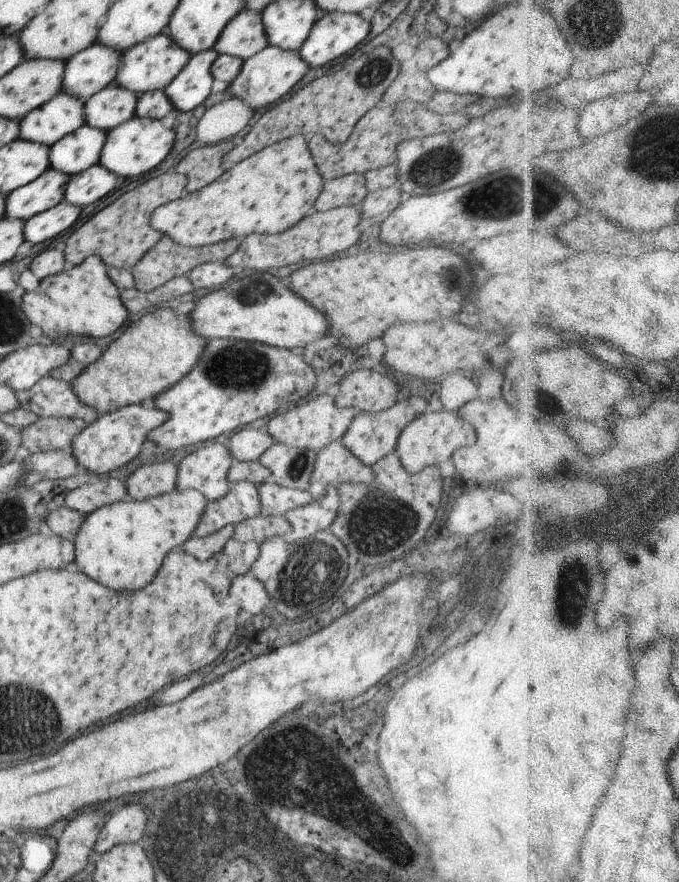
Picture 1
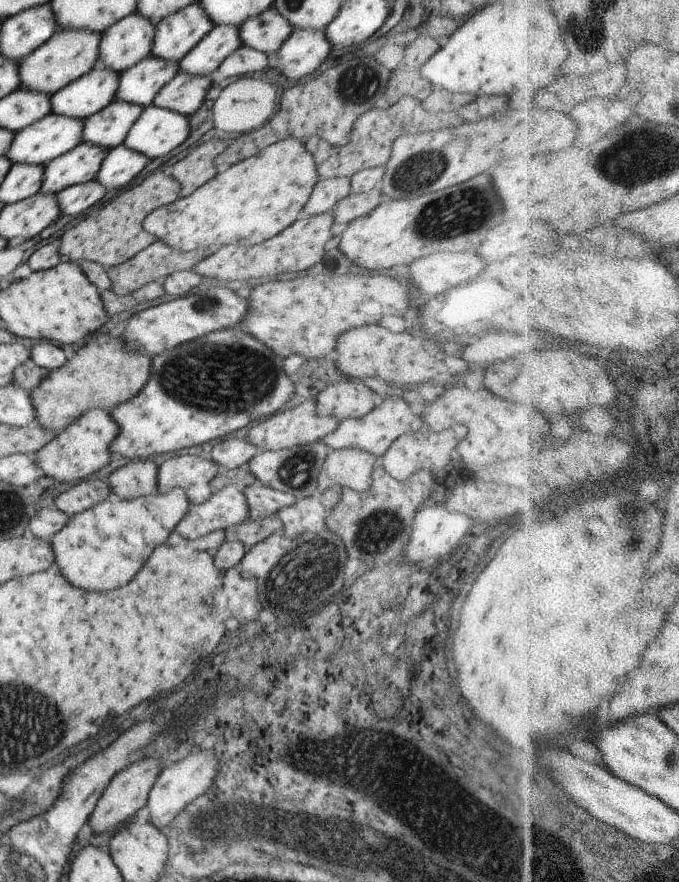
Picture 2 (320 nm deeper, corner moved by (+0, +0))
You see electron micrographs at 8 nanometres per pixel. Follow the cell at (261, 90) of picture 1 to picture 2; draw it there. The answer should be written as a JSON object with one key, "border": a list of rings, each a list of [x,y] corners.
{"border":[[[293,28],[290,37],[276,54],[283,80],[302,81],[311,78],[333,49],[325,30],[300,30]]]}

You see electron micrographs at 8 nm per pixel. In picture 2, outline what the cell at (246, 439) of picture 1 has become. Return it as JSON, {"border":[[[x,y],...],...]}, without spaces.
{"border":[[[242,430],[242,436],[230,436],[230,438],[222,440],[213,446],[208,455],[211,461],[221,467],[221,471],[230,471],[247,465],[259,451],[254,444],[248,442],[247,437],[244,437],[244,430]]]}

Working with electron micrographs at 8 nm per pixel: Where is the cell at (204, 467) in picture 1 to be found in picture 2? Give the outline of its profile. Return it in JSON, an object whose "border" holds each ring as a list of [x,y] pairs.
{"border":[[[190,455],[174,456],[160,464],[158,493],[167,494],[182,488],[191,503],[204,503],[214,493],[211,481],[221,472],[221,467],[210,459]]]}

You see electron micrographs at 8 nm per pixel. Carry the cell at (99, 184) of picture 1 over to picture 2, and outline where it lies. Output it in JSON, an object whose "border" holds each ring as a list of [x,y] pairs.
{"border":[[[120,145],[109,150],[108,156],[102,160],[96,180],[108,192],[124,188],[130,185],[149,162],[150,159],[144,154]]]}

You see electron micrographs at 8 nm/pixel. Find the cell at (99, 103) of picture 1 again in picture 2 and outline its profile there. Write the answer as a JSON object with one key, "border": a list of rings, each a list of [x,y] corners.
{"border":[[[148,56],[118,76],[115,99],[142,108],[153,105],[162,86],[177,76],[179,71],[179,62]]]}

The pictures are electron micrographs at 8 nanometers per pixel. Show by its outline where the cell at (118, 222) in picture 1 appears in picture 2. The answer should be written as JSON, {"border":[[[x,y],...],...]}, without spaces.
{"border":[[[163,172],[150,174],[144,182],[124,190],[110,204],[96,214],[84,218],[80,224],[66,230],[60,239],[58,254],[61,263],[90,260],[106,268],[118,266],[145,250],[157,239],[143,228],[144,218],[159,207],[167,206],[180,198],[180,184]]]}

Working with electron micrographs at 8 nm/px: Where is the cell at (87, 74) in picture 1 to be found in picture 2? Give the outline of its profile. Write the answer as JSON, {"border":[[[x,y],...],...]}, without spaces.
{"border":[[[136,11],[113,26],[101,36],[98,46],[98,65],[121,74],[147,58],[152,51],[156,23]]]}

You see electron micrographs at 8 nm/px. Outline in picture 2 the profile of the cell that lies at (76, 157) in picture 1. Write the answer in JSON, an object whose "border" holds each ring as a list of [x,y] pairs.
{"border":[[[115,99],[106,108],[84,120],[83,141],[108,150],[123,145],[142,110],[142,106]]]}

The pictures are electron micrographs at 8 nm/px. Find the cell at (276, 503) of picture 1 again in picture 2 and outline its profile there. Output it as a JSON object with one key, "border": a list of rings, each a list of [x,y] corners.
{"border":[[[256,482],[241,489],[246,496],[249,507],[249,519],[260,521],[275,516],[281,509],[290,507],[297,502],[294,496],[282,493]]]}

